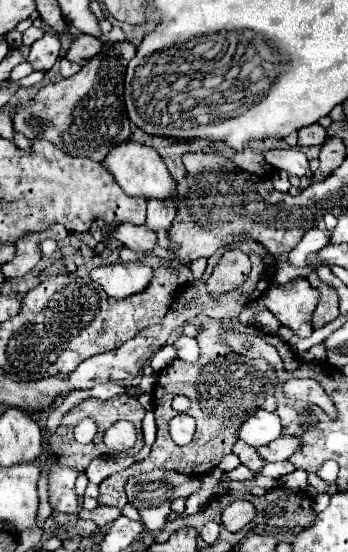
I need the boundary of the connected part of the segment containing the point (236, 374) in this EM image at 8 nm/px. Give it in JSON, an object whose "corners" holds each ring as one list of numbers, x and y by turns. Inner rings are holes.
{"corners":[[195,319,195,325,199,327,197,341,201,347,201,355,195,363,185,363,181,359,171,361,167,367,161,369,157,387,153,391,155,397,155,419,157,419,157,441,153,443,153,449,147,459,133,463,129,469,113,473,99,485,99,505,105,507,123,507,128,503,125,493,125,483,131,476,143,471,151,471,155,467,165,467,165,469,175,469,183,473,195,473,195,475,205,475,211,469,217,467,221,457,231,453,235,441,237,441,237,431,239,427,259,409,273,411,275,409,275,397,273,397,273,387,277,385,277,375,275,371,255,371,253,365,241,363,239,355,229,349,227,345,221,343,221,331,225,329,235,329,235,331,247,331,241,329,241,323,237,319],[175,395,185,395,191,401,189,415,195,417,197,421,197,431,195,437,189,445,179,447,173,443,169,435,169,421,177,415,171,407,171,401]]}

